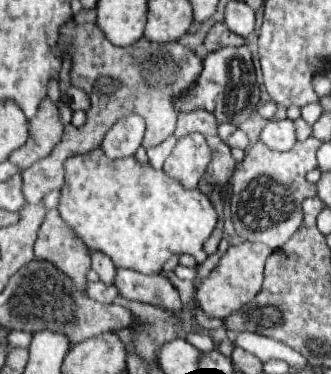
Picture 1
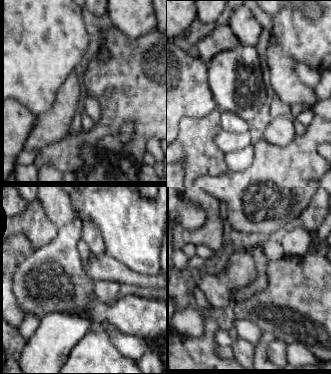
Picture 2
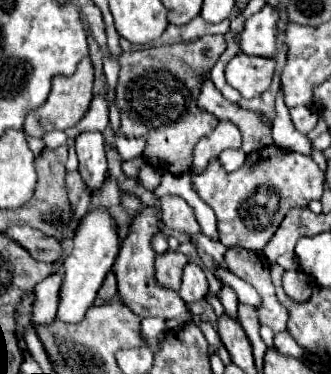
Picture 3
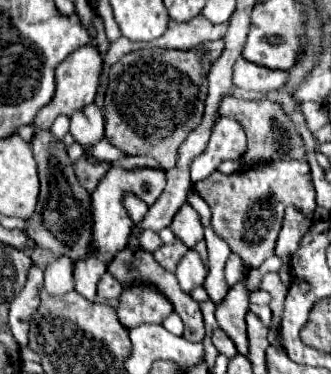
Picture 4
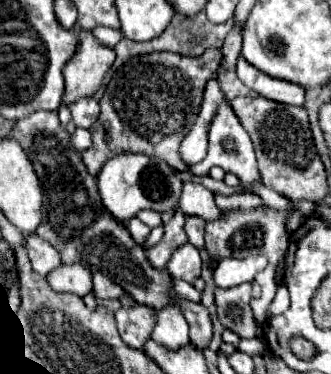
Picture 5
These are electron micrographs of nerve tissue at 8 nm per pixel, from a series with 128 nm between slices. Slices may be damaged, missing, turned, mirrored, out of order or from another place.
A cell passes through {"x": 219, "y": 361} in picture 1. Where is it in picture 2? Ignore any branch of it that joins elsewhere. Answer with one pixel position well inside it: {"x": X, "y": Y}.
{"x": 191, "y": 363}

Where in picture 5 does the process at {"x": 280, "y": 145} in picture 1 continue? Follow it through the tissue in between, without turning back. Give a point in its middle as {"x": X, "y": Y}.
{"x": 330, "y": 120}

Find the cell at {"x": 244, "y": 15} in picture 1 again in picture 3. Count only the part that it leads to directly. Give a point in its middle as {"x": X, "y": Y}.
{"x": 259, "y": 38}

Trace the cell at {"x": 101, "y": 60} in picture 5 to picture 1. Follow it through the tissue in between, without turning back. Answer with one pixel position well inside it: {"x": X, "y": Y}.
{"x": 45, "y": 132}

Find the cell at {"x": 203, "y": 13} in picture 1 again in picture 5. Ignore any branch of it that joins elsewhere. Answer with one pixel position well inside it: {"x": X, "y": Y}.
{"x": 220, "y": 9}

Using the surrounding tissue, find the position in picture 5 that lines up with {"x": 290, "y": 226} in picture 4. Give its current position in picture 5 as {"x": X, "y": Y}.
{"x": 290, "y": 226}

